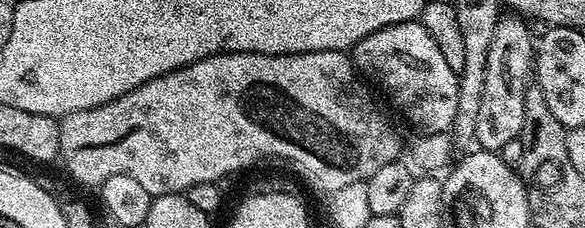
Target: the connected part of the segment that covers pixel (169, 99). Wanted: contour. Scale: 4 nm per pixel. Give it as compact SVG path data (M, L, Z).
M310 51L309 53L291 53L290 55L266 55L265 53L215 53L206 59L198 59L181 69L170 71L161 77L150 79L142 87L122 95L105 105L90 107L86 111L67 113L60 121L60 157L68 168L67 176L73 182L81 181L84 185L99 187L110 175L130 175L150 196L161 197L167 193L182 193L194 187L194 183L219 182L220 177L228 177L239 169L255 163L259 157L281 157L292 165L297 165L304 172L304 177L316 189L321 189L324 195L331 195L349 183L365 182L378 167L391 161L401 160L400 137L392 126L392 121L376 106L372 93L363 85L361 74L353 64L347 52Z

